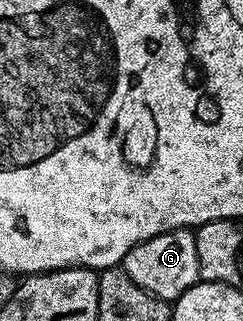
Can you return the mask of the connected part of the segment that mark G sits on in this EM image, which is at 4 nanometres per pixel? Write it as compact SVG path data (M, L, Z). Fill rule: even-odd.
M171 229L154 239L146 239L134 246L124 256L122 267L138 287L158 295L162 300L174 303L192 285L200 280L198 267L198 243L192 229Z

